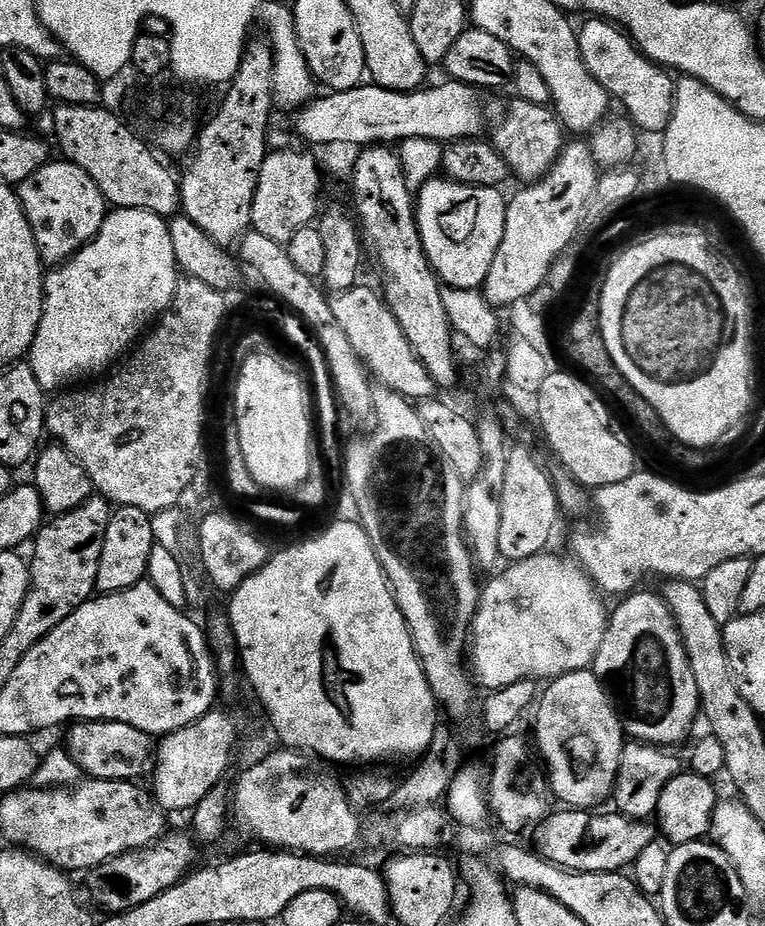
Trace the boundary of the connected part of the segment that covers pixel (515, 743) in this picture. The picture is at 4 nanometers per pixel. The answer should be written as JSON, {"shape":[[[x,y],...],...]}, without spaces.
{"shape":[[[516,734],[497,739],[500,741],[492,752],[492,773],[487,773],[486,791],[491,815],[500,819],[500,824],[506,831],[520,832],[523,828],[531,829],[539,825],[540,821],[549,815],[550,807],[548,808],[543,794],[540,793],[540,780],[536,777],[537,761],[534,759],[533,749],[530,744],[528,749],[528,744],[522,737],[512,735]]]}

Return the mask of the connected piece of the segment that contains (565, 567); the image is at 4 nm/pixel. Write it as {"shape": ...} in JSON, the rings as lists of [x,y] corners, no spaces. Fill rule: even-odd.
{"shape":[[[541,554],[534,558],[526,558],[525,560],[509,563],[505,572],[497,571],[495,573],[497,576],[488,585],[486,583],[483,585],[480,593],[480,605],[476,611],[476,616],[472,620],[472,631],[470,633],[470,664],[478,677],[478,684],[481,689],[495,690],[506,686],[514,686],[514,682],[519,680],[551,682],[557,676],[565,676],[571,672],[583,672],[591,669],[592,664],[596,660],[598,646],[602,646],[602,638],[608,629],[609,609],[607,607],[604,609],[604,604],[600,601],[602,599],[601,593],[596,585],[593,584],[592,579],[588,577],[588,573],[576,563],[575,559],[567,558],[568,560],[563,560],[560,556],[548,555]]]}

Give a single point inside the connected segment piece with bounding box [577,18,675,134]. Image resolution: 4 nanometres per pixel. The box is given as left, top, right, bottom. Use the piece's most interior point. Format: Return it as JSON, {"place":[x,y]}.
{"place":[646,90]}

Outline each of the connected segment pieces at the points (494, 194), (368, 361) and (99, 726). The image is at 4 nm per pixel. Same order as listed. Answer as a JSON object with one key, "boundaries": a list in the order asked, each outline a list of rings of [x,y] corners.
{"boundaries":[[[[447,178],[424,183],[414,200],[416,225],[432,269],[449,288],[480,288],[506,230],[506,196],[500,188],[458,184]]],[[[350,287],[331,297],[334,319],[350,337],[354,350],[370,369],[371,375],[384,383],[387,391],[396,392],[413,402],[433,399],[438,392],[434,378],[430,378],[426,366],[422,366],[418,354],[414,354],[414,346],[410,346],[402,326],[398,326],[398,318],[394,318],[377,289],[375,292],[372,288],[360,287]]],[[[81,720],[67,729],[66,750],[74,758],[81,773],[93,780],[130,780],[140,782],[153,771],[157,745],[147,736],[126,722],[113,720]]]]}

